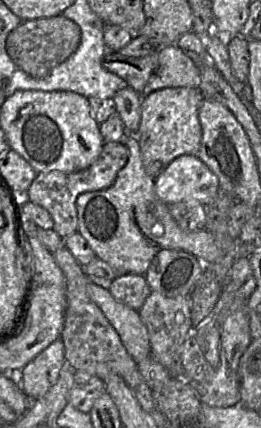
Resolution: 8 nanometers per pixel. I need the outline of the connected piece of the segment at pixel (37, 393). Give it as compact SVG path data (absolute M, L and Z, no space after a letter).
M59 338L20 370L24 393L31 400L42 397L57 382L66 364L64 344Z

